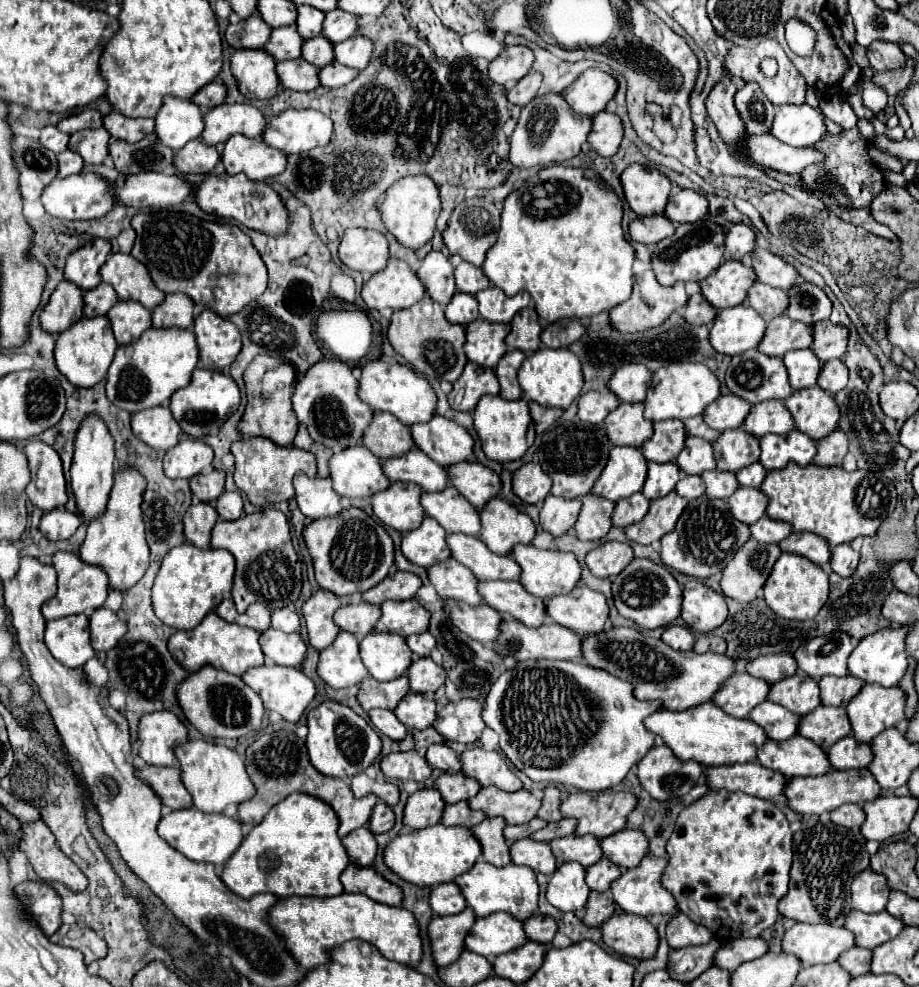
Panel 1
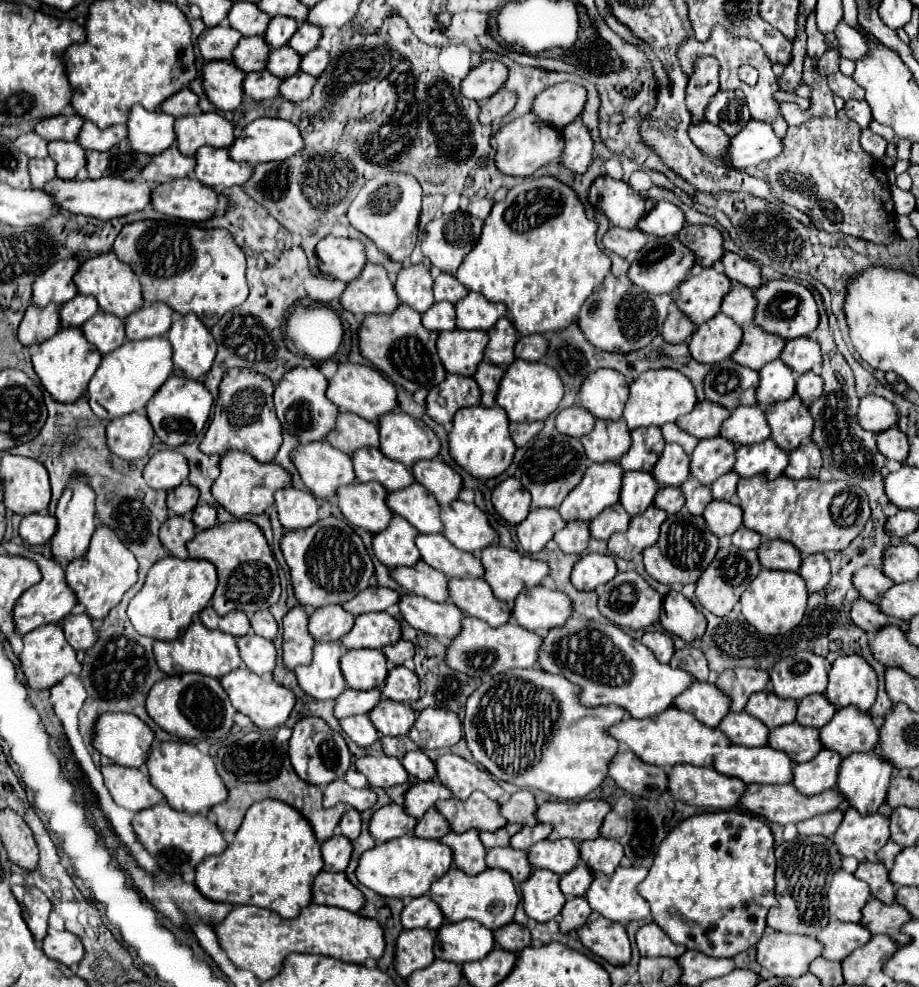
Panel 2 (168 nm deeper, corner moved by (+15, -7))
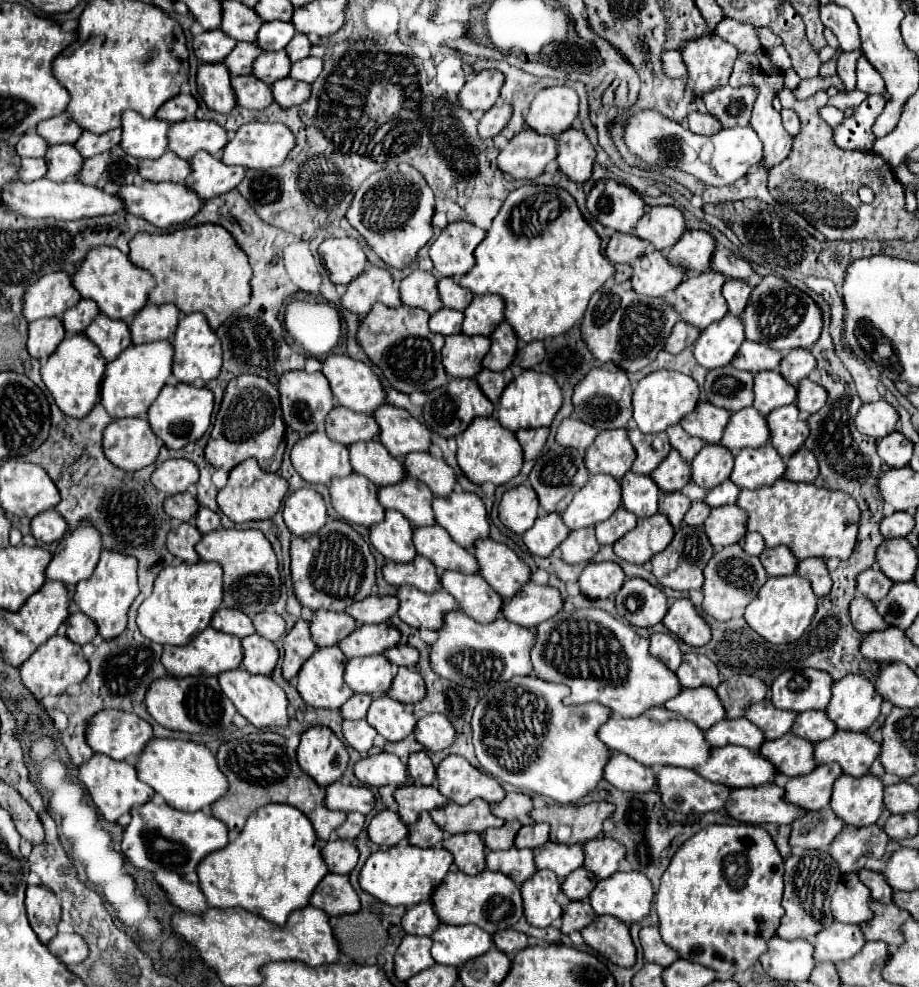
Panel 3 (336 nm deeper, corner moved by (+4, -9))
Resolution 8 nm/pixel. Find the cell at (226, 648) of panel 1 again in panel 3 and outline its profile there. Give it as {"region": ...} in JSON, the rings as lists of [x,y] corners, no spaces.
{"region":[[[207,627],[203,633],[199,633],[189,645],[183,647],[173,647],[165,645],[161,663],[165,665],[167,673],[173,677],[189,677],[189,675],[219,675],[229,669],[237,669],[243,661],[243,651],[241,651],[241,639],[231,637],[227,633],[219,633],[213,627]]]}

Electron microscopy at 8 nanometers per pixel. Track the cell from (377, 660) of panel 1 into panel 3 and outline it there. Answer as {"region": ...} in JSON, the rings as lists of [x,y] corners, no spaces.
{"region":[[[383,655],[371,657],[353,657],[345,669],[345,683],[355,693],[381,693],[391,687],[393,671],[391,663]]]}

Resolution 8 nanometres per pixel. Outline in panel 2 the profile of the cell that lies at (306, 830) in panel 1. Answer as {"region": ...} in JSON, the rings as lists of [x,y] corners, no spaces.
{"region":[[[266,799],[254,803],[246,811],[244,821],[234,835],[234,841],[220,855],[208,855],[196,865],[194,885],[210,901],[230,905],[256,905],[278,913],[282,919],[292,919],[300,913],[302,907],[310,905],[310,889],[320,869],[322,869],[320,843],[312,835],[312,827],[308,825],[308,821],[300,813],[296,813],[294,807],[288,807],[282,801]]]}

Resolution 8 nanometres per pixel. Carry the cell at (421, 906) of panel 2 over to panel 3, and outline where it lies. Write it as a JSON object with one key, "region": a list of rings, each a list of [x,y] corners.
{"region":[[[425,901],[425,903],[409,907],[409,911],[405,913],[401,925],[411,935],[431,935],[441,925],[441,921],[435,913],[433,903]]]}

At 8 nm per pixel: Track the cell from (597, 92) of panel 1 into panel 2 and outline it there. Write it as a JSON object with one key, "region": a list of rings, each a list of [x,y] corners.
{"region":[[[558,83],[540,91],[532,103],[532,113],[538,121],[562,129],[572,123],[584,107],[586,89],[574,83]]]}

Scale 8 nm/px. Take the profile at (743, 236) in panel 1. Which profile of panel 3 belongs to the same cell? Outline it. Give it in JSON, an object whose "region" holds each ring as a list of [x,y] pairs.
{"region":[[[689,229],[683,237],[673,245],[667,259],[673,265],[681,265],[689,271],[709,271],[711,269],[711,253],[715,253],[717,241],[709,231]]]}

